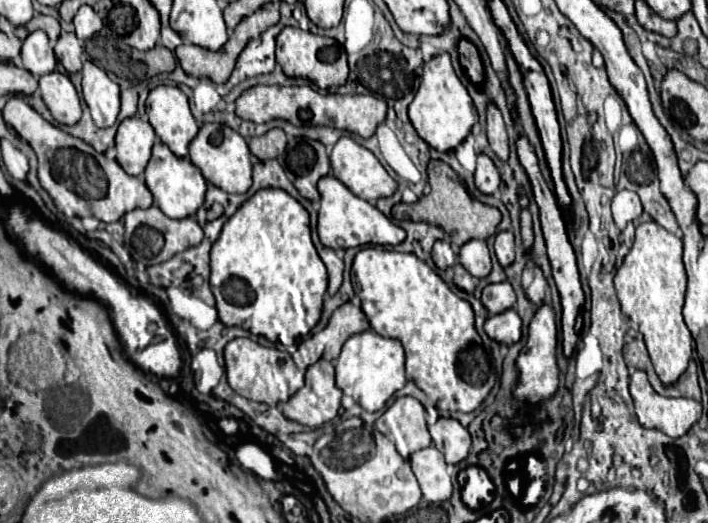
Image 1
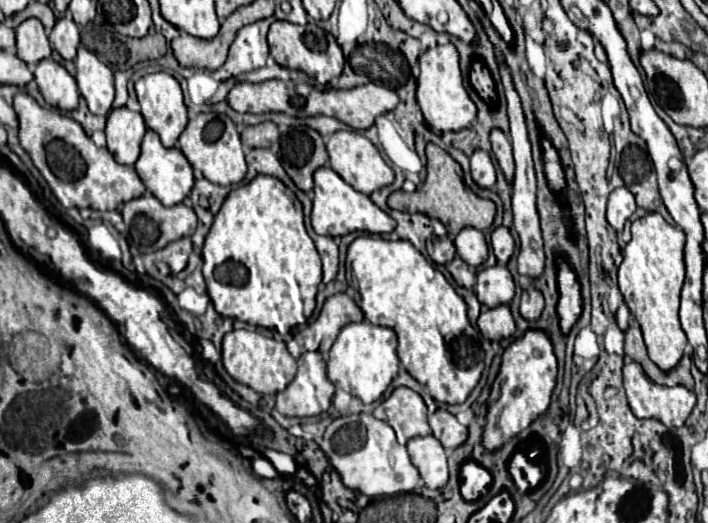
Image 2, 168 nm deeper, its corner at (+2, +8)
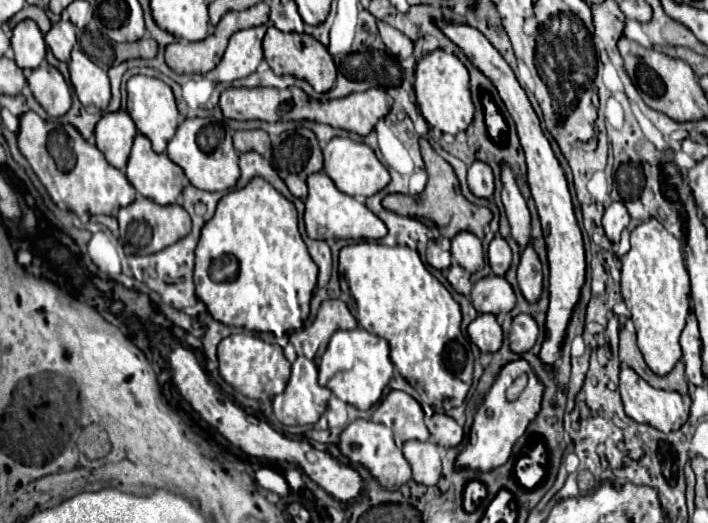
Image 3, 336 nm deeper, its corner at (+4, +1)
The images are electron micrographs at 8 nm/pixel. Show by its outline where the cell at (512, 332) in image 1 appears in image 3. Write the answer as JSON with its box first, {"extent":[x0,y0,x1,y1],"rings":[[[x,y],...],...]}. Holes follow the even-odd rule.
{"extent":[468,314,502,352],"rings":[[[480,314],[468,326],[470,340],[480,348],[480,352],[498,352],[502,346],[502,328],[492,314]]]}

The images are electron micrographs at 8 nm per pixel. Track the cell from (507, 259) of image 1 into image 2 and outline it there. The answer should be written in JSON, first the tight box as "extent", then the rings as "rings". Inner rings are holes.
{"extent":[490,225,514,265],"rings":[[[504,225],[502,227],[496,227],[492,231],[490,243],[492,243],[492,249],[494,249],[494,255],[496,255],[498,263],[500,265],[506,265],[508,259],[512,257],[512,253],[514,253],[514,239],[512,239],[510,229],[506,229]]]}

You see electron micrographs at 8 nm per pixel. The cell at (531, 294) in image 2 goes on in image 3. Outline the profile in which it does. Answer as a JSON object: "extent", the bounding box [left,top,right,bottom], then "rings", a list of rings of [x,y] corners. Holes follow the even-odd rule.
{"extent":[510,314,538,354],"rings":[[[528,314],[516,316],[512,322],[512,330],[510,330],[510,350],[514,354],[528,352],[534,346],[536,336],[538,336],[538,326],[534,318]]]}

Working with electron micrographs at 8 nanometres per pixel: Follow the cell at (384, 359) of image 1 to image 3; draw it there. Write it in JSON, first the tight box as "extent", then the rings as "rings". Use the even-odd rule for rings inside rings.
{"extent":[318,328,394,410],"rings":[[[364,328],[334,332],[318,364],[320,384],[326,386],[342,402],[352,404],[358,410],[368,410],[380,400],[384,388],[392,378],[392,372],[394,372],[394,364],[390,360],[388,342],[380,336],[366,332]]]}

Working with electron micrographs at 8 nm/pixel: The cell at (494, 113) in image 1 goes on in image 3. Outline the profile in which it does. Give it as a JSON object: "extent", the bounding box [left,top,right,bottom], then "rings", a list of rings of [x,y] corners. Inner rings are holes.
{"extent":[502,166,530,248],"rings":[[[502,166],[502,202],[506,208],[506,216],[510,222],[512,238],[518,242],[520,248],[526,248],[530,244],[530,210],[526,206],[526,200],[522,198],[514,174],[508,166]]]}

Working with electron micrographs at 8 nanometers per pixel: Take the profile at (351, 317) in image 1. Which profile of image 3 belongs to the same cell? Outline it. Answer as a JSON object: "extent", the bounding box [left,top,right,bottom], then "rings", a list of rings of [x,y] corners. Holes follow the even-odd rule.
{"extent":[306,300,358,348],"rings":[[[324,300],[320,304],[316,320],[310,328],[306,328],[306,332],[320,342],[320,348],[326,348],[330,336],[336,330],[352,330],[356,326],[358,322],[354,320],[354,316],[342,300]]]}

